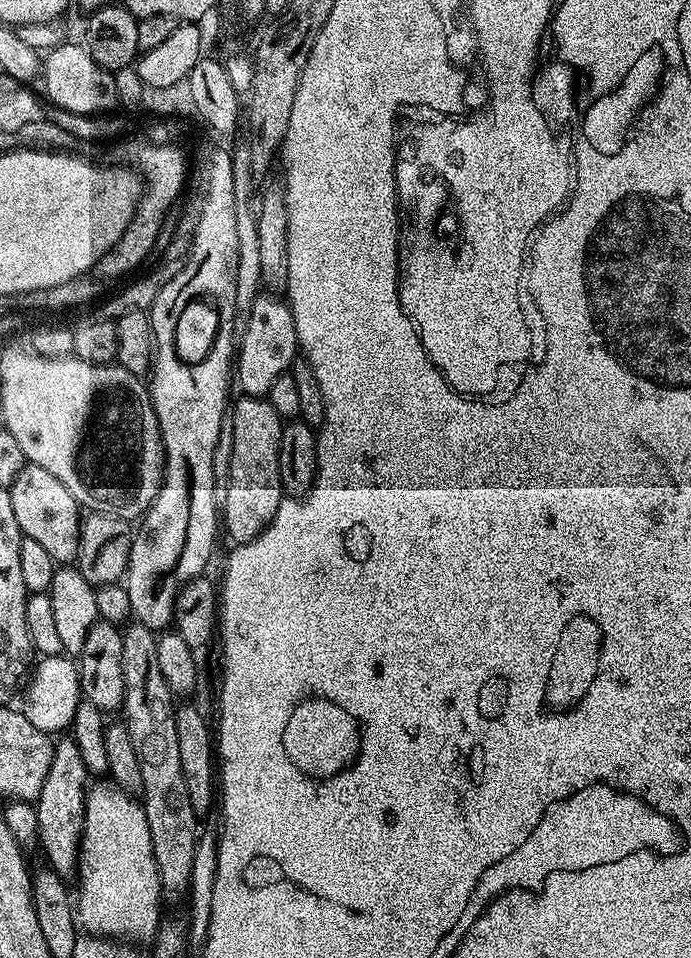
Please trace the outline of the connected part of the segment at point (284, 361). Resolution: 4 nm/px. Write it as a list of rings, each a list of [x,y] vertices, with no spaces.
[[[260,294],[254,301],[251,309],[249,322],[245,332],[239,335],[238,351],[234,356],[234,380],[240,383],[240,392],[245,396],[267,397],[270,386],[274,386],[275,380],[283,372],[291,369],[292,363],[298,359],[298,345],[296,342],[296,327],[294,326],[294,314],[288,305],[287,299],[276,294]]]

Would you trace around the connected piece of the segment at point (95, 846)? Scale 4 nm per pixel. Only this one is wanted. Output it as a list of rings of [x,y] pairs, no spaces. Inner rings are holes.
[[[111,782],[87,789],[84,832],[80,835],[79,876],[80,896],[78,892],[75,915],[84,932],[133,936],[136,940],[155,937],[162,923],[162,897],[144,806]]]

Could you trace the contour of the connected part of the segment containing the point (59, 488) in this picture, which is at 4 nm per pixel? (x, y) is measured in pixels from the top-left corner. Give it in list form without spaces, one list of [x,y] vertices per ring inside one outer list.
[[[25,463],[18,478],[14,478],[12,487],[8,489],[8,497],[10,506],[14,506],[14,518],[21,533],[40,543],[57,565],[71,565],[79,557],[82,508],[76,503],[74,494],[70,494],[70,490],[66,490],[66,486],[62,486],[62,482],[58,482],[50,470]]]

